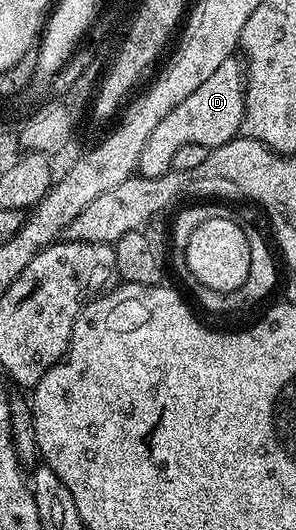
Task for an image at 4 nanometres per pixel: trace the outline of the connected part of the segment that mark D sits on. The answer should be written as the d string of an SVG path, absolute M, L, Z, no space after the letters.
M234 55L223 59L223 67L215 71L201 86L167 119L161 120L159 127L151 131L151 139L147 139L147 147L141 156L140 176L158 177L171 168L175 159L175 151L179 147L187 147L187 143L199 143L209 150L217 149L223 143L242 132L245 123L245 95L247 90L247 69L240 56Z

